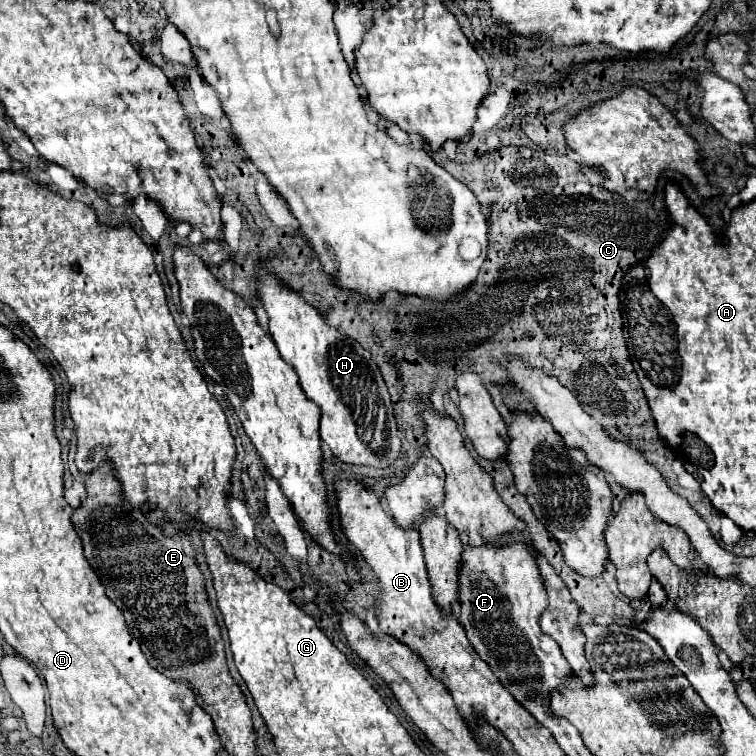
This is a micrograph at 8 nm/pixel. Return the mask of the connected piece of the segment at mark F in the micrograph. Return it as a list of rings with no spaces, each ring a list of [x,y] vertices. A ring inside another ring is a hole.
[[[522,531],[504,533],[496,537],[494,545],[482,547],[470,547],[466,533],[460,533],[460,541],[464,553],[458,571],[458,603],[466,637],[516,699],[534,693],[548,697],[572,669],[562,657],[558,643],[538,627],[548,595],[526,535]],[[512,619],[518,619],[518,623]]]

